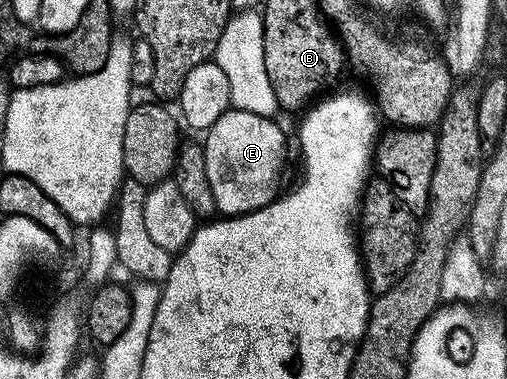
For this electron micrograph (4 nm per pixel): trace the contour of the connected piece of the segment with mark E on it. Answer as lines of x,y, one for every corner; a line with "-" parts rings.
231,108
212,128
206,129
207,140
202,141
205,158
205,174
209,178
209,186
213,186
213,198
216,209
224,217
244,216
250,212
261,210
266,204
276,199
279,188
279,175
283,172
283,159
287,156
287,140
276,121
270,116
253,114
240,108

